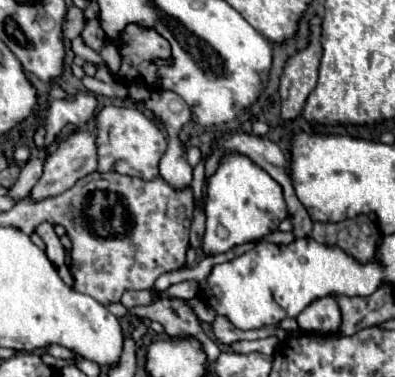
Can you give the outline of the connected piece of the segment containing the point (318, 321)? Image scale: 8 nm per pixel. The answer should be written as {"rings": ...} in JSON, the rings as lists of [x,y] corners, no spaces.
{"rings":[[[319,298],[313,306],[307,306],[299,316],[297,324],[303,332],[315,332],[321,336],[337,334],[341,326],[341,312],[335,298]]]}

